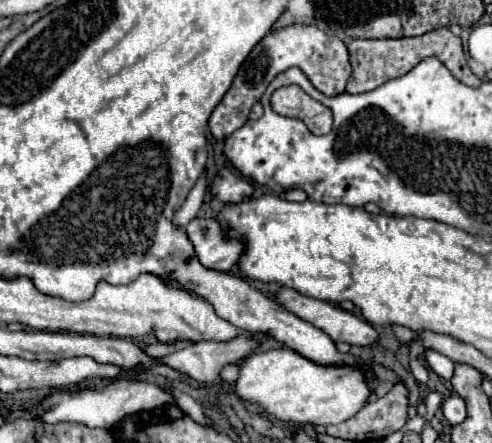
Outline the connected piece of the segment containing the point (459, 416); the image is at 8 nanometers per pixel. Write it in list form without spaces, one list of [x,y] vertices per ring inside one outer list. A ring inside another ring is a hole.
[[[453,393],[453,395],[443,403],[443,415],[445,415],[445,419],[447,419],[451,425],[459,425],[459,423],[467,417],[465,409],[467,409],[467,405],[465,405],[463,397],[459,397],[457,393]]]

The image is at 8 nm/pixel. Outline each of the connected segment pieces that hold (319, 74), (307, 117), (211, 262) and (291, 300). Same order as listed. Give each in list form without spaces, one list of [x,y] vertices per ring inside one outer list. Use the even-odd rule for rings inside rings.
[[[293,23],[293,25],[281,27],[281,29],[273,29],[253,47],[249,57],[243,61],[231,89],[225,93],[221,103],[211,113],[209,129],[211,129],[213,137],[227,139],[233,131],[237,131],[247,121],[247,115],[249,115],[253,103],[257,103],[261,99],[261,95],[267,89],[267,85],[271,83],[271,79],[277,73],[287,71],[289,67],[299,67],[309,77],[313,87],[327,97],[341,95],[345,91],[345,83],[353,71],[351,63],[349,63],[347,45],[339,37],[327,35],[325,31],[321,31],[317,25]]]
[[[287,85],[274,91],[270,99],[272,109],[283,116],[311,123],[313,135],[327,135],[331,131],[331,111],[311,99],[301,87]]]
[[[195,217],[185,225],[195,245],[201,265],[217,271],[231,271],[239,263],[239,255],[247,249],[245,239],[229,239],[227,231],[215,217]]]
[[[287,287],[277,293],[277,301],[303,321],[309,321],[321,331],[327,331],[327,335],[331,335],[335,341],[345,341],[349,345],[361,347],[373,345],[377,341],[377,331],[365,319],[359,319],[353,313],[343,311],[341,307],[335,307],[327,301],[305,297]]]

